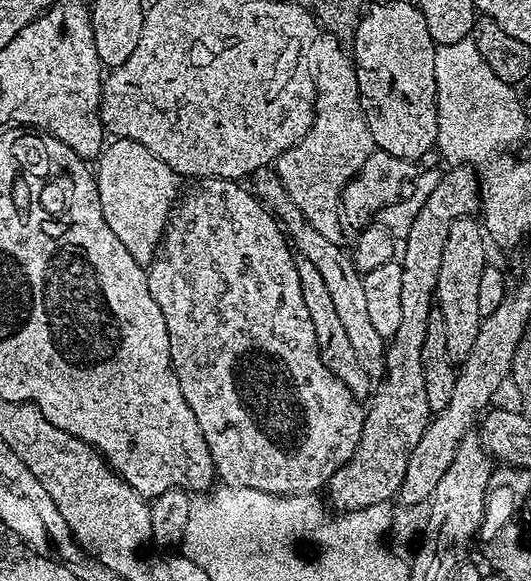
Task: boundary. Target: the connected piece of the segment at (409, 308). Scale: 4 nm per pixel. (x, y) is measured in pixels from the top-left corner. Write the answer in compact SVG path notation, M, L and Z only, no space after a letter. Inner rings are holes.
M454 165L449 170L442 180L434 183L432 193L421 200L423 203L420 203L412 221L412 229L408 229L404 240L406 248L400 251L400 329L396 329L394 338L389 340L386 373L369 400L371 403L370 407L368 403L366 424L360 433L360 441L350 460L332 473L328 484L329 504L332 507L334 505L333 508L340 513L390 503L393 495L395 498L401 492L412 449L416 449L420 437L424 437L426 426L432 418L427 390L424 389L421 349L435 302L440 257L444 253L444 241L448 241L448 229L452 221L473 216L480 207L480 179L474 168Z

